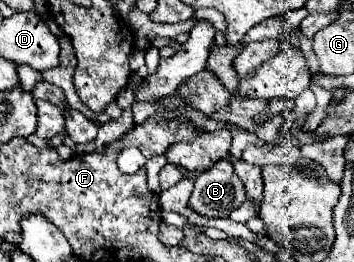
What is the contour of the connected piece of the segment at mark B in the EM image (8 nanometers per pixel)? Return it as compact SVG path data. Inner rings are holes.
M219 160L209 170L195 174L189 208L209 218L227 218L245 200L245 186L233 172L231 160Z

